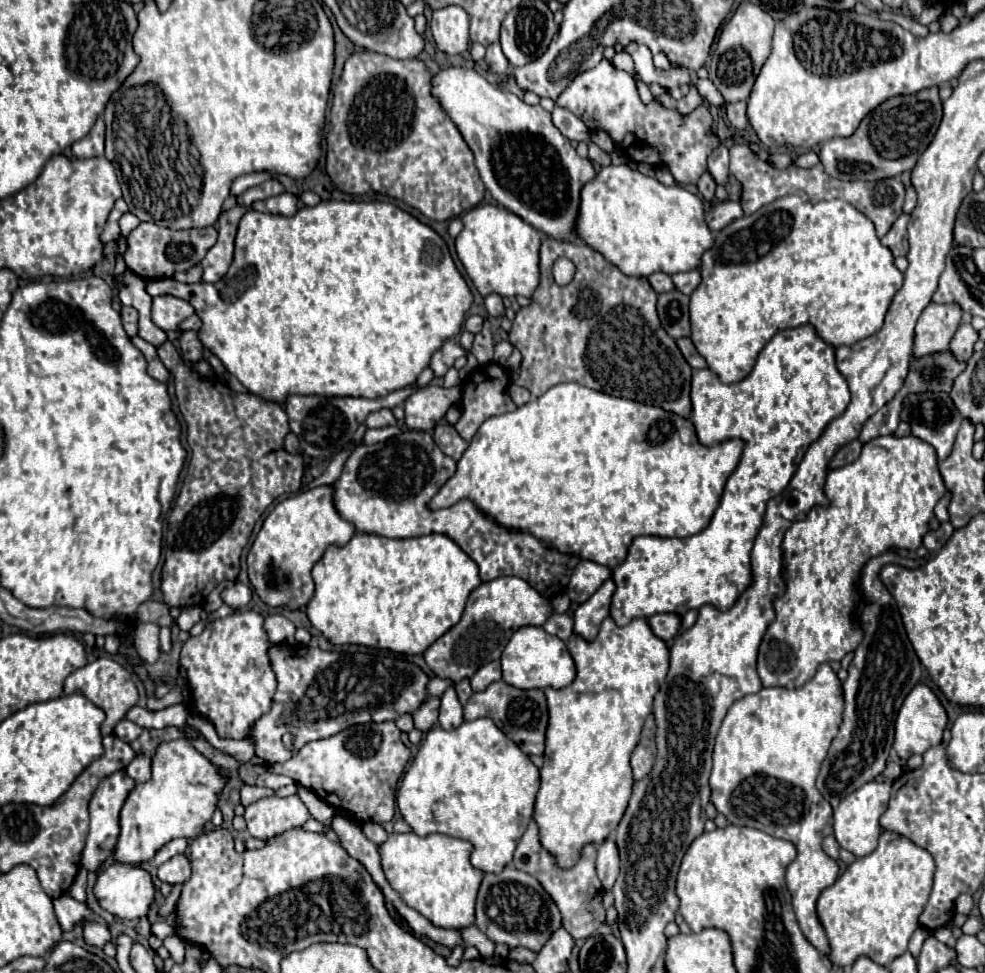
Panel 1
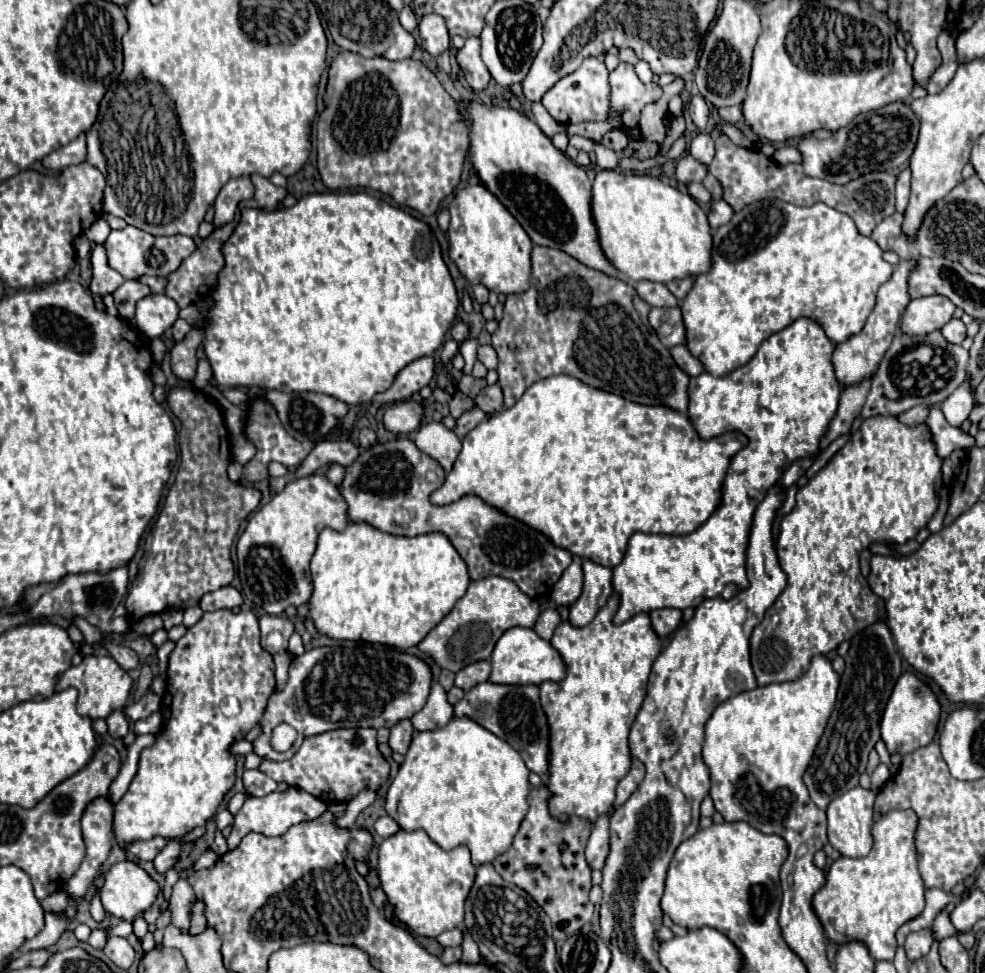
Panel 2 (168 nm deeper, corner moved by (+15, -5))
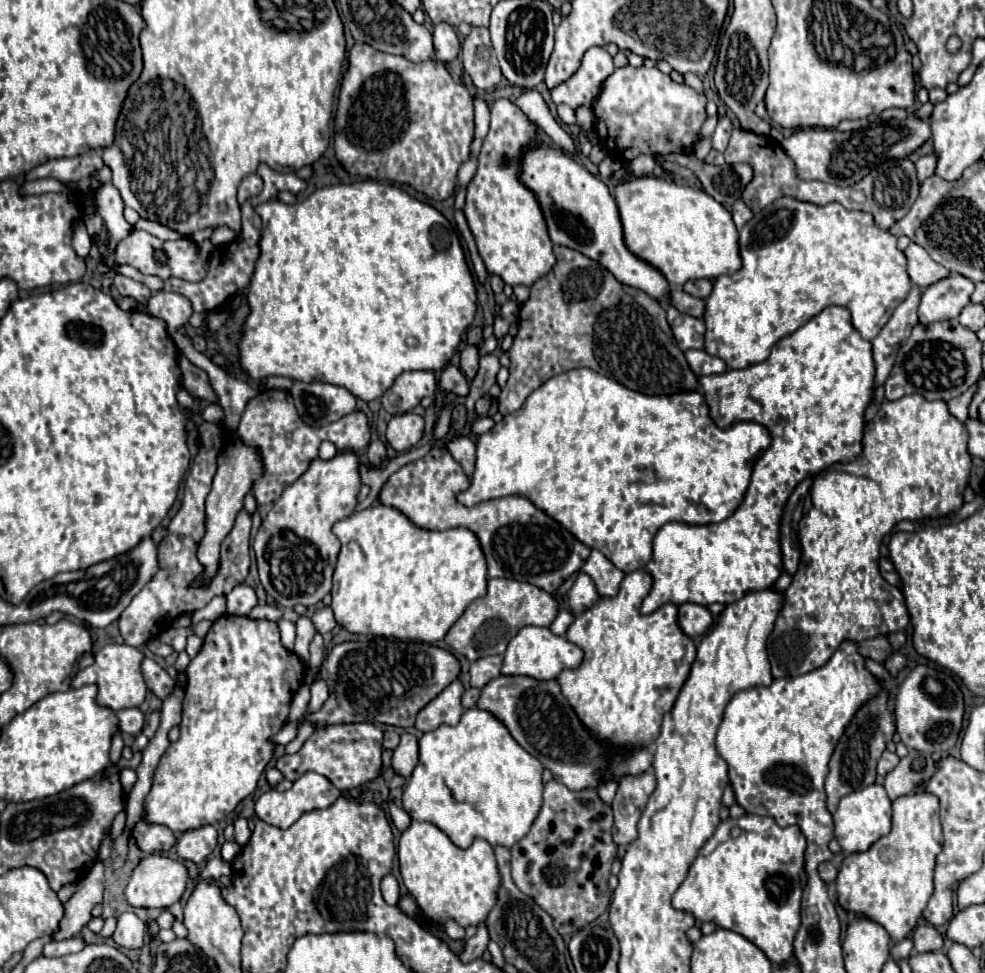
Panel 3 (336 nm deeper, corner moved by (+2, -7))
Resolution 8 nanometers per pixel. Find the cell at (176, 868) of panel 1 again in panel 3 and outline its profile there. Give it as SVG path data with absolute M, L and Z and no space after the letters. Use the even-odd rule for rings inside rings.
M203 825L191 831L185 831L177 841L177 855L189 861L203 861L217 845L218 832L213 825Z

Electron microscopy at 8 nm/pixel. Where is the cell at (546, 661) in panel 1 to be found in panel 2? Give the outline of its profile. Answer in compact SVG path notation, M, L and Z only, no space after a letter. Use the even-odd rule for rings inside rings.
M526 627L508 629L498 639L490 663L492 663L490 681L498 685L540 685L544 681L560 683L566 677L566 669L558 651L548 641L540 639L532 629Z

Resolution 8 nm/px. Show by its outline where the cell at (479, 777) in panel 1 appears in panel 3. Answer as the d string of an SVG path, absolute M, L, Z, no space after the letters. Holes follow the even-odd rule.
M477 707L467 709L455 727L441 725L435 731L423 733L419 739L419 765L403 789L403 809L411 815L411 819L439 827L461 849L467 849L477 837L491 845L511 847L527 835L541 809L541 773L543 765L511 737L509 729L495 715Z

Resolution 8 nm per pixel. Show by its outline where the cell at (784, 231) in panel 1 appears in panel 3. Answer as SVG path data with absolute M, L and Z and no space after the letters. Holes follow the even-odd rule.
M781 197L777 199L775 203L771 203L769 207L765 207L763 211L755 213L755 217L739 231L741 239L739 239L739 245L741 245L741 257L743 257L743 269L733 273L733 275L723 275L719 279L713 281L713 293L709 295L709 299L705 301L707 303L707 311L705 311L705 325L707 325L707 333L705 333L705 351L709 355L715 355L719 359L723 359L727 363L729 369L743 369L747 365L753 365L753 363L761 363L769 357L773 345L791 335L795 329L799 329L801 325L805 325L811 317L819 315L825 307L829 305L841 305L841 307L847 307L851 311L851 319L853 319L853 325L855 329L861 333L861 337L865 339L875 339L879 335L879 331L885 327L885 323L889 321L889 317L893 315L895 307L905 299L905 295L911 291L911 279L909 279L909 273L907 273L907 257L903 251L897 249L897 237L891 235L887 229L881 229L875 225L875 219L873 215L865 213L865 211L847 211L843 205L839 203L829 203L829 205L813 205L813 203L803 203L803 201L797 201L793 197Z

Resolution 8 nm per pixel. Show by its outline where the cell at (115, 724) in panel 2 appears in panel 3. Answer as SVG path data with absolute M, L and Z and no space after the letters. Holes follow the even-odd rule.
M129 707L129 709L121 709L117 711L119 717L119 729L129 733L129 735L139 735L145 723L145 715L137 709L137 707Z

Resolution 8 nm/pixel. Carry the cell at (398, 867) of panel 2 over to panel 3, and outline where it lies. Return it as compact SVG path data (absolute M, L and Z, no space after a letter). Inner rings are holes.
M411 821L399 839L397 853L405 887L415 897L425 917L435 923L443 925L447 919L455 919L461 927L479 925L487 919L493 903L497 903L501 875L493 847L485 839L475 839L469 849L461 849L433 823Z

